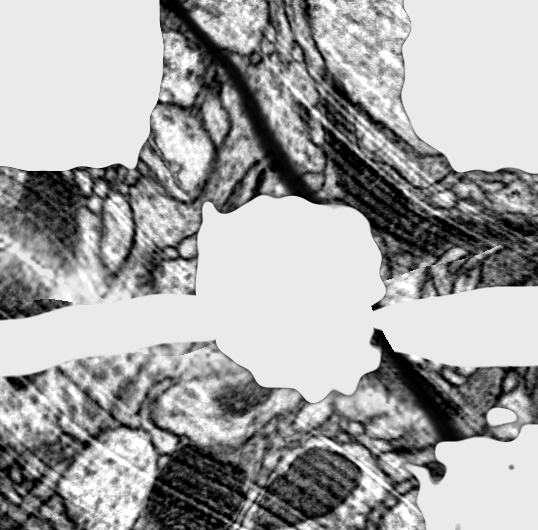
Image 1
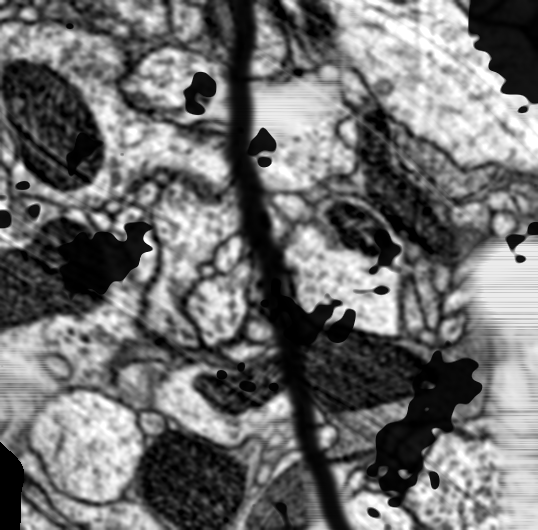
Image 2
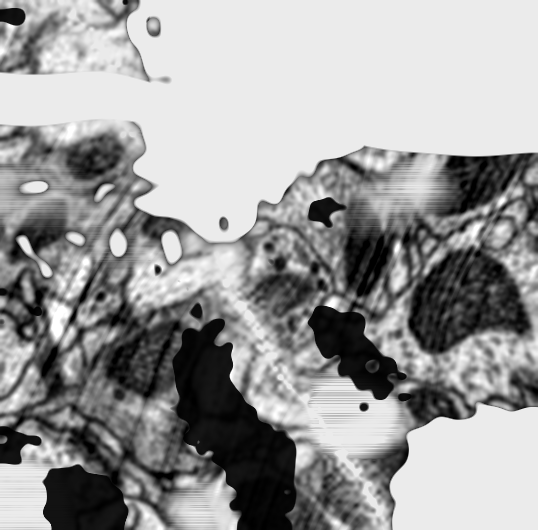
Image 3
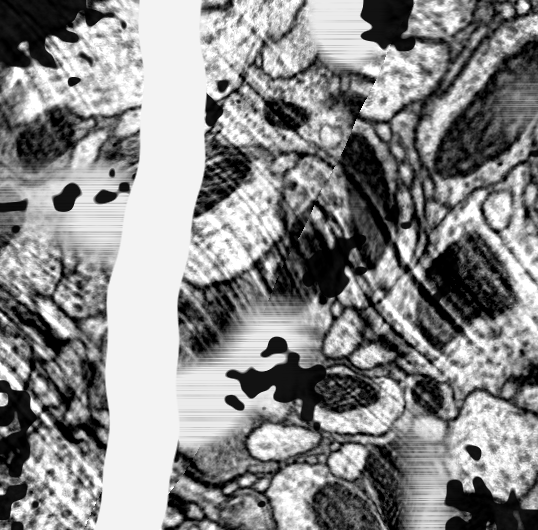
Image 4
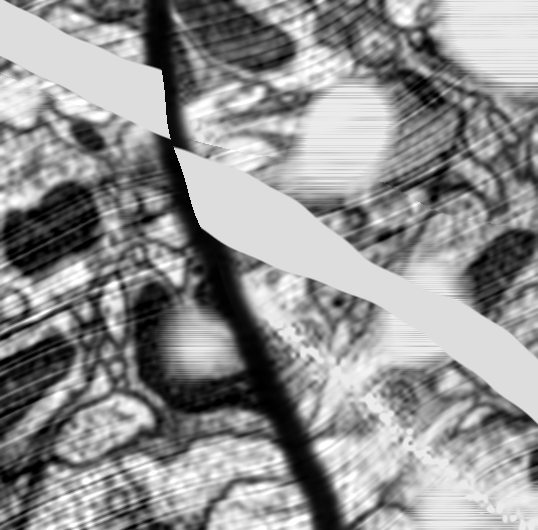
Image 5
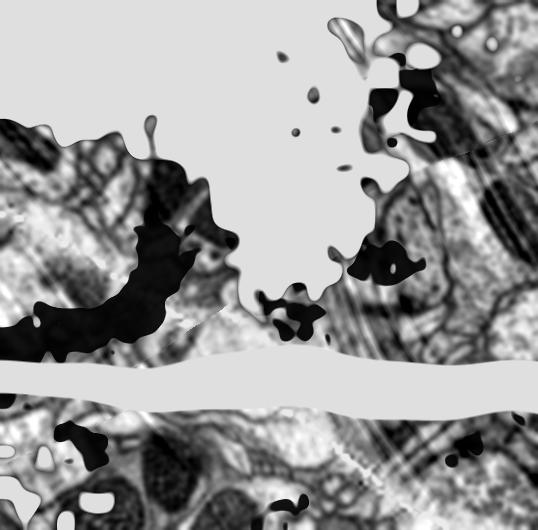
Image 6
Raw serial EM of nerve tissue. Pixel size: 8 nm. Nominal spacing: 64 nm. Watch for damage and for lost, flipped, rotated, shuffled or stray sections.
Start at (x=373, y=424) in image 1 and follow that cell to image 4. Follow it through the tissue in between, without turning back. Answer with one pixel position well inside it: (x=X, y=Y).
(x=279, y=442)

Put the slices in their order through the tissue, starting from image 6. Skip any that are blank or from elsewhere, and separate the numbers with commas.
6, 5, 4, 3, 2, 1

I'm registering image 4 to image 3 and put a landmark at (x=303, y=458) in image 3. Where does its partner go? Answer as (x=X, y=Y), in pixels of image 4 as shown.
(x=354, y=463)

